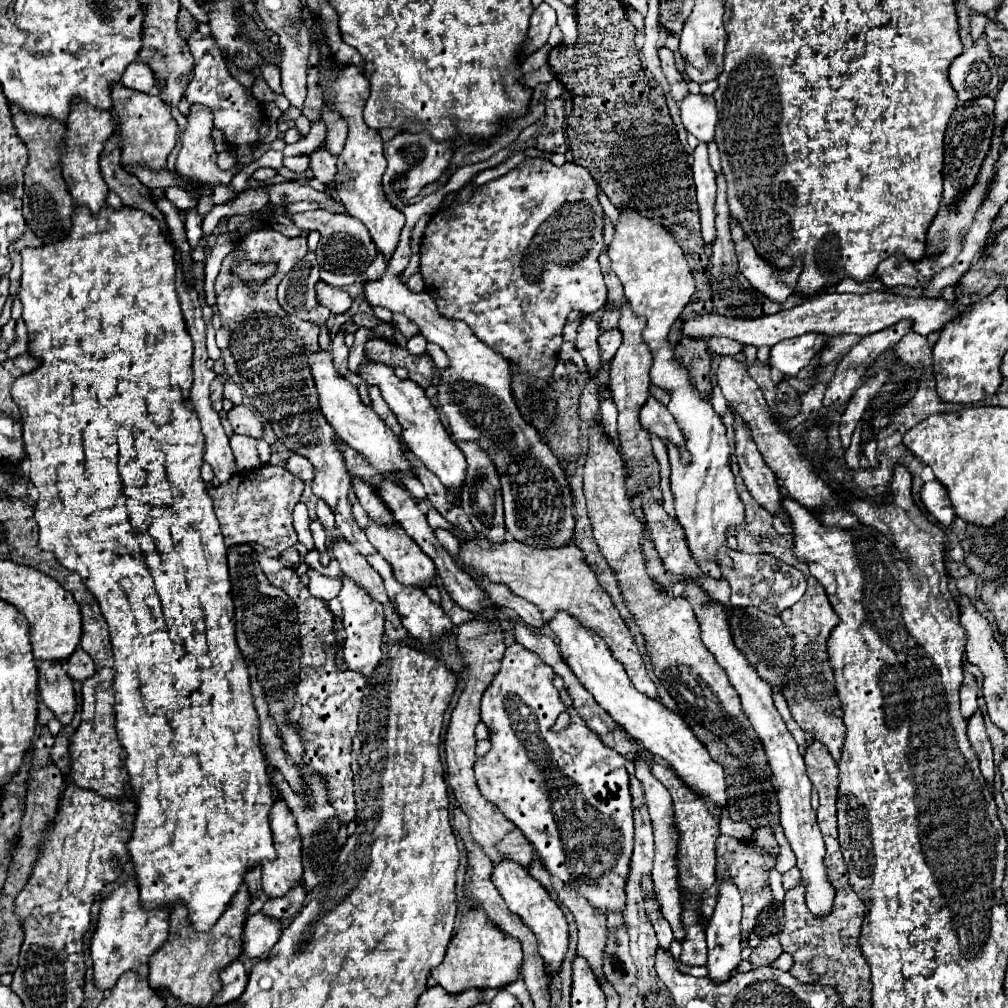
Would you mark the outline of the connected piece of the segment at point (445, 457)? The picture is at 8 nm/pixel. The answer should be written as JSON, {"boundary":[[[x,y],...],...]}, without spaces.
{"boundary":[[[368,360],[362,362],[358,374],[368,384],[376,384],[380,388],[382,398],[388,402],[390,410],[394,412],[394,416],[398,418],[398,422],[402,426],[402,440],[406,442],[408,450],[412,454],[416,454],[432,474],[438,476],[438,480],[448,488],[448,492],[452,492],[454,496],[460,498],[462,488],[466,484],[466,460],[464,460],[464,454],[460,452],[460,448],[456,446],[456,442],[448,436],[446,428],[440,422],[436,408],[428,402],[424,390],[412,380],[396,378],[392,368],[384,366],[384,364],[374,364]]]}

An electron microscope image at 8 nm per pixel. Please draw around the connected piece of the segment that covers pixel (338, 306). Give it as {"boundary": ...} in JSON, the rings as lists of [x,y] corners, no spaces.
{"boundary":[[[322,280],[316,284],[316,296],[318,296],[318,302],[320,302],[322,306],[326,306],[328,310],[332,310],[334,314],[344,314],[344,312],[348,312],[350,304],[352,304],[350,296],[348,296],[344,290],[334,288],[334,286],[328,286],[328,284],[324,284]]]}

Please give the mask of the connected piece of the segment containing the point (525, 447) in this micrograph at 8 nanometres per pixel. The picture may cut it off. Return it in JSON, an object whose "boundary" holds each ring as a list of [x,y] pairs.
{"boundary":[[[534,123],[528,128],[521,131],[518,138],[513,141],[509,146],[500,150],[494,154],[490,159],[479,162],[473,165],[468,165],[466,168],[460,168],[458,174],[454,174],[444,186],[440,186],[434,194],[430,196],[424,196],[420,202],[414,202],[414,204],[408,204],[402,208],[404,216],[406,216],[406,224],[400,232],[400,242],[398,242],[398,248],[396,252],[392,254],[390,262],[388,262],[388,268],[384,272],[382,278],[378,280],[370,280],[370,282],[364,282],[364,296],[366,296],[366,302],[370,306],[382,306],[382,308],[388,308],[390,312],[400,312],[404,314],[412,324],[418,326],[420,334],[428,340],[428,342],[434,342],[438,344],[448,360],[450,360],[450,366],[442,370],[440,374],[440,382],[438,382],[438,408],[446,414],[448,418],[448,426],[450,426],[450,432],[452,432],[452,438],[458,440],[458,442],[482,442],[482,450],[492,458],[494,466],[496,466],[496,472],[500,476],[500,484],[502,484],[502,500],[504,500],[504,522],[506,522],[506,530],[510,532],[510,536],[514,540],[520,540],[532,548],[560,548],[564,544],[568,544],[572,538],[574,538],[574,514],[572,514],[572,492],[570,492],[570,486],[568,486],[568,480],[566,480],[566,474],[564,470],[560,468],[558,464],[558,458],[552,454],[550,446],[546,442],[540,440],[540,434],[536,432],[536,428],[526,422],[522,416],[520,416],[520,410],[516,406],[516,400],[514,400],[514,394],[512,394],[512,374],[510,374],[510,364],[498,354],[494,352],[492,348],[488,348],[482,340],[476,340],[474,332],[468,328],[468,324],[464,324],[462,320],[454,320],[454,318],[446,318],[442,316],[438,310],[436,310],[436,302],[432,300],[432,296],[428,292],[412,292],[406,288],[406,284],[402,282],[402,270],[408,266],[408,260],[410,260],[410,232],[414,228],[414,224],[418,222],[420,216],[424,214],[432,214],[438,204],[442,202],[442,198],[450,192],[456,192],[458,188],[462,188],[464,184],[468,184],[472,180],[474,174],[478,174],[480,170],[495,167],[504,162],[514,150],[515,146],[520,143],[526,142],[533,135],[538,133],[539,125]]]}

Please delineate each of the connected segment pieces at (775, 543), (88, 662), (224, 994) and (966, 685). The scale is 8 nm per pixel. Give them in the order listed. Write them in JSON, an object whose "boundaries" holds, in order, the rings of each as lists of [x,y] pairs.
{"boundaries":[[[[790,534],[766,538],[762,542],[762,550],[766,554],[772,554],[772,556],[784,560],[784,562],[794,560],[794,566],[808,580],[808,590],[802,596],[802,600],[780,614],[780,618],[784,620],[784,624],[788,626],[788,630],[792,632],[792,636],[796,640],[796,648],[794,648],[796,662],[792,664],[792,668],[796,668],[796,676],[790,676],[790,682],[794,686],[788,688],[786,702],[788,702],[790,712],[792,712],[794,720],[798,722],[798,726],[802,730],[816,732],[816,740],[822,742],[830,750],[834,760],[838,760],[840,758],[840,744],[844,740],[844,724],[840,720],[840,700],[838,700],[836,690],[834,690],[834,676],[832,676],[832,668],[828,664],[828,656],[826,656],[826,638],[828,638],[828,632],[838,624],[838,616],[832,612],[832,606],[828,604],[828,596],[826,596],[822,584],[808,572],[808,564],[804,564],[792,556]]],[[[78,648],[68,660],[66,660],[66,672],[72,680],[86,680],[94,674],[94,664],[92,664],[92,658],[82,650]]],[[[234,960],[228,968],[224,968],[224,972],[220,974],[220,980],[222,980],[222,990],[212,1000],[216,1006],[228,1004],[232,1000],[238,1000],[242,996],[244,988],[246,988],[248,974],[246,974],[242,962]]],[[[964,672],[964,682],[960,688],[960,704],[962,704],[962,716],[968,718],[978,708],[978,684],[976,678],[968,672]]]]}

